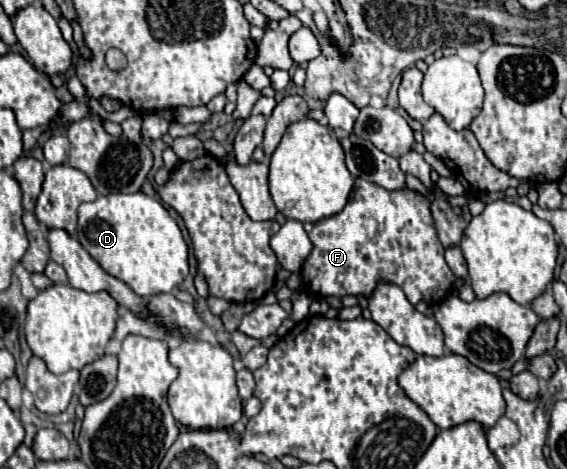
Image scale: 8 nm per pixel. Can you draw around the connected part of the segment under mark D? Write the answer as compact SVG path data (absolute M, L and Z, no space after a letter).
M144 192L136 194L106 194L98 196L94 202L82 202L78 212L78 242L88 250L88 254L114 278L126 282L138 296L148 298L154 294L168 294L178 288L188 276L188 246L176 220L168 210Z

